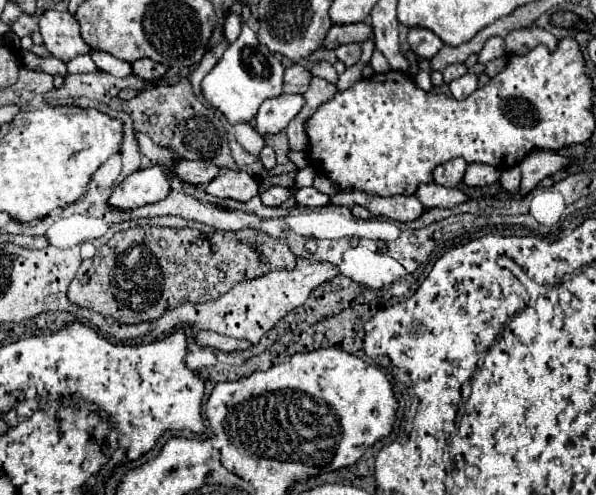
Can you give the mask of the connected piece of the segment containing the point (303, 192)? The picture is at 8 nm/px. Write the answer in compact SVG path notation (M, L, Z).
M302 187L296 191L294 197L298 205L306 205L306 207L322 207L330 203L330 195L320 193L316 187Z

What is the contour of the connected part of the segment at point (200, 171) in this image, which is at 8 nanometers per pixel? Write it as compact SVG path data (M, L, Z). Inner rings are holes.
M182 159L170 173L194 185L208 185L208 181L218 177L220 167L212 165L212 161L184 161Z

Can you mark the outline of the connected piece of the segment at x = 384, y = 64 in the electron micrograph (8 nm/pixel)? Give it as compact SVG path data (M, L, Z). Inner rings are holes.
M374 49L374 55L372 55L372 61L370 61L370 67L374 69L374 73L388 73L390 71L390 65L388 65L388 59Z

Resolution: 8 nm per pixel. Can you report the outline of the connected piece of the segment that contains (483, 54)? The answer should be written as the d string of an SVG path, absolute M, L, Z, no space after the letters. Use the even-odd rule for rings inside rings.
M492 37L492 39L486 41L484 49L480 51L480 55L478 55L478 63L488 63L488 61L498 59L498 57L502 57L502 55L506 55L504 39L502 39L502 37Z

